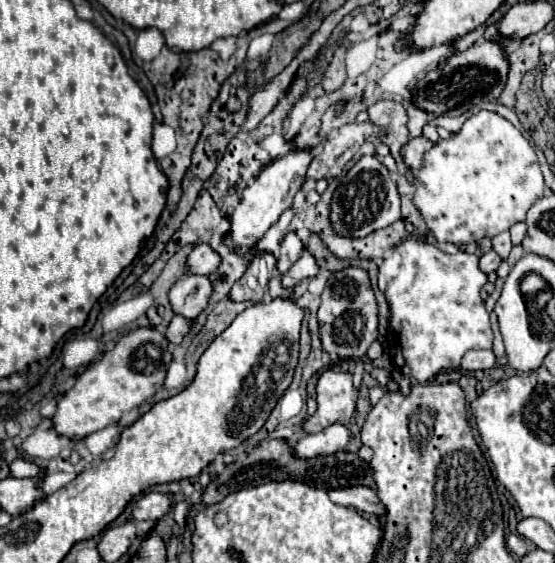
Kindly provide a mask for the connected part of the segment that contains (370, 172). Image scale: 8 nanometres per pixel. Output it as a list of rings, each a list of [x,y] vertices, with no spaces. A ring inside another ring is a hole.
[[[373,155],[361,157],[345,175],[341,185],[337,187],[333,201],[331,201],[331,221],[333,229],[339,235],[355,235],[355,237],[365,237],[371,231],[383,229],[391,223],[395,223],[401,217],[401,207],[399,207],[399,193],[397,185],[391,179],[389,169]]]

